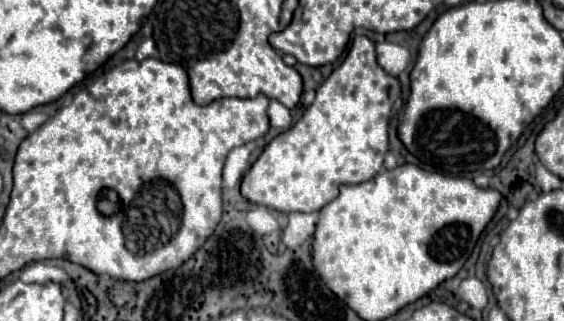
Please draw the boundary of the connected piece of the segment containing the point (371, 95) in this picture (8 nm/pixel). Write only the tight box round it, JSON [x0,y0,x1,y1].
[241,35,401,213]

